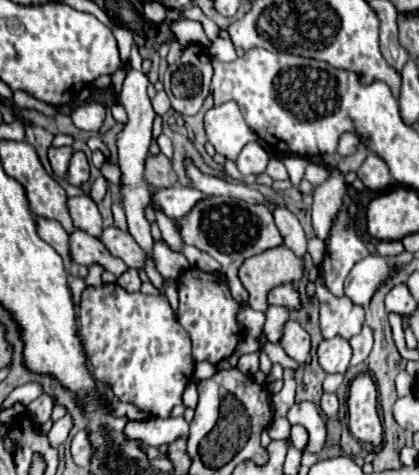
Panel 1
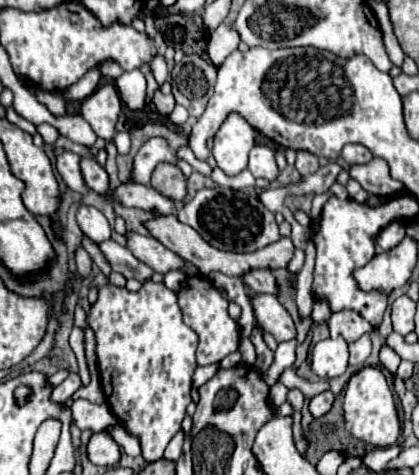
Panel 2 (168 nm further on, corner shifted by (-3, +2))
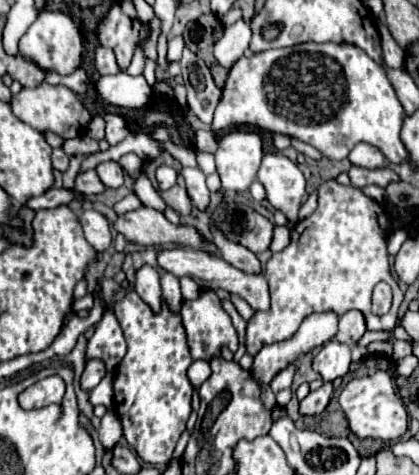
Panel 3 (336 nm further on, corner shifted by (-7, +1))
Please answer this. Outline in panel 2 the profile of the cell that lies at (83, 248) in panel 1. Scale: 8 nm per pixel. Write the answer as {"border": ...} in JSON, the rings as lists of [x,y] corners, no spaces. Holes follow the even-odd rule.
{"border":[[[107,239],[107,241],[99,243],[99,249],[105,255],[105,259],[111,265],[111,269],[117,271],[117,273],[121,273],[123,277],[127,277],[127,279],[135,277],[141,283],[145,283],[147,279],[151,279],[153,269],[149,265],[141,263],[139,259],[135,259],[133,253],[127,247],[121,247],[113,239]]]}

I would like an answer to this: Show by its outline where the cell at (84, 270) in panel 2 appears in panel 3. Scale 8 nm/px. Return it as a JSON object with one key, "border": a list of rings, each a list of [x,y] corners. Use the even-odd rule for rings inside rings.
{"border":[[[105,310],[101,322],[95,328],[95,334],[89,340],[87,346],[87,358],[103,358],[107,362],[107,372],[113,372],[119,362],[123,360],[127,352],[125,336],[121,332],[121,326],[111,310]]]}

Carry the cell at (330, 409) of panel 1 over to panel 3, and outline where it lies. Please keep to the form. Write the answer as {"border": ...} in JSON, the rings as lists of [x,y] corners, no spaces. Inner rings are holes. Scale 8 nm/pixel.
{"border":[[[325,382],[319,390],[311,390],[301,402],[299,402],[299,412],[303,416],[311,416],[311,414],[321,414],[325,410],[325,406],[329,404],[333,394],[333,388],[329,382]]]}

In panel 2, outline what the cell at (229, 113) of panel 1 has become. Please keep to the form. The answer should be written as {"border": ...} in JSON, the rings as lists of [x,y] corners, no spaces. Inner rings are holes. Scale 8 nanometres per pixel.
{"border":[[[231,113],[215,133],[213,157],[227,175],[237,175],[247,167],[247,155],[255,145],[255,129],[239,115]]]}

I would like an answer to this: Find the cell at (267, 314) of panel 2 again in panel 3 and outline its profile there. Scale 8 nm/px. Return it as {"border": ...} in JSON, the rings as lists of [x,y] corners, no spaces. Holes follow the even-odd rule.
{"border":[[[177,248],[177,250],[163,250],[159,252],[159,266],[171,274],[175,274],[177,278],[181,276],[189,276],[193,278],[203,290],[205,288],[223,288],[227,292],[239,294],[243,300],[249,302],[249,306],[253,310],[267,310],[269,306],[269,286],[263,274],[247,274],[235,266],[231,266],[229,262],[225,262],[219,254],[209,254],[203,250],[193,250],[193,248]]]}

